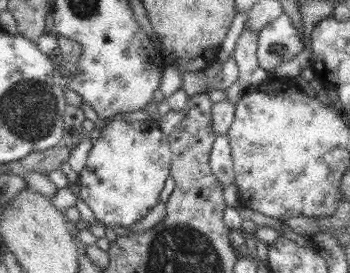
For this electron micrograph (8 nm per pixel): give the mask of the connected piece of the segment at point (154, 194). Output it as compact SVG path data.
M143 108L140 111L130 112L130 113L119 113L115 116L112 116L108 119L107 126L101 130L101 136L97 139L92 140L92 148L89 151L86 164L81 172L78 174L80 184L79 184L79 198L88 204L89 208L93 211L96 220L100 220L106 226L122 226L132 228L136 222L139 222L145 215L149 214L149 210L153 208L159 200L159 194L165 186L165 180L169 178L170 175L170 166L171 166L171 149L169 144L168 136L165 135L160 130L160 125L158 124L158 117L151 118L149 113Z

